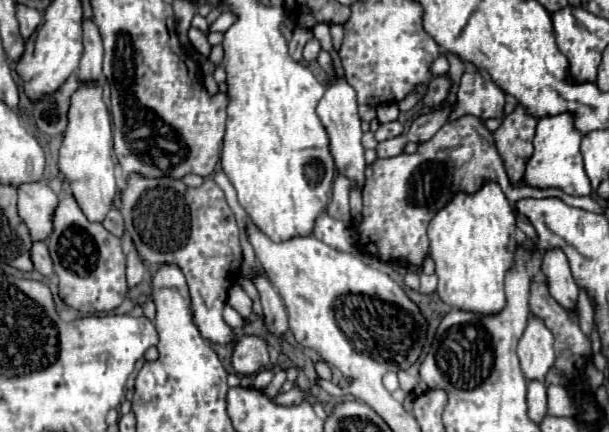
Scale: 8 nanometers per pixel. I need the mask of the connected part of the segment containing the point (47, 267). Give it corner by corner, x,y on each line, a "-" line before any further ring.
35,242
31,248
31,260
35,264
35,270
41,272
45,278
53,278
53,260
49,256
45,242

